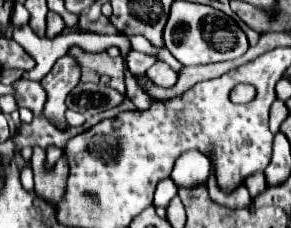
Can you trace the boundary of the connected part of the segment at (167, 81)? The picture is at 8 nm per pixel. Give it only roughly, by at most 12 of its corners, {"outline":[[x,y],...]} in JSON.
{"outline":[[163,61],[146,75],[158,86],[169,88],[177,73]]}

